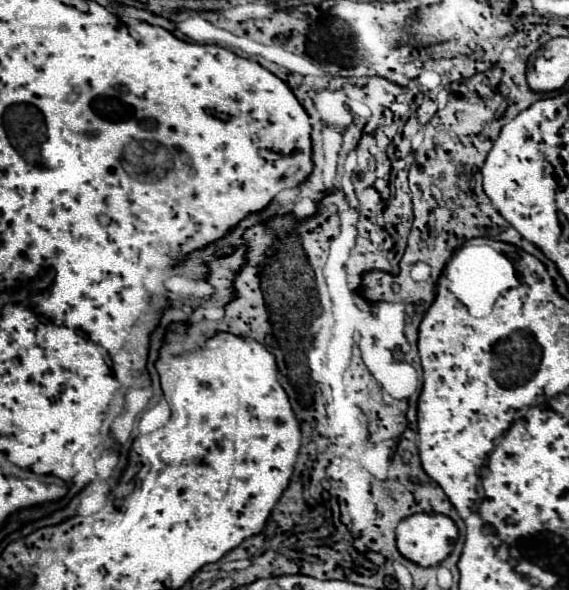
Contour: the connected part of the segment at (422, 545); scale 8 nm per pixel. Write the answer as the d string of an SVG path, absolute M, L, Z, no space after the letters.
M415 513L403 519L395 531L399 553L421 567L435 567L449 557L455 539L457 527L445 515Z

